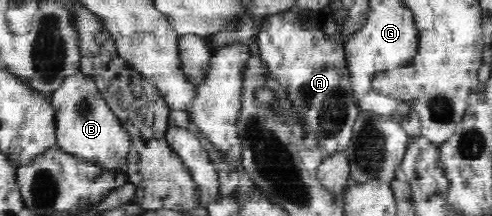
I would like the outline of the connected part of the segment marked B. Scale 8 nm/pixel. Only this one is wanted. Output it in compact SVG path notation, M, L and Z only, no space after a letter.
M68 77L62 83L62 89L58 88L58 93L54 93L51 106L55 113L57 148L106 169L126 167L130 134L88 77Z

